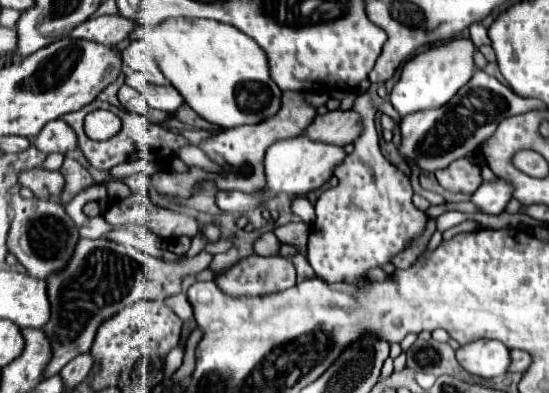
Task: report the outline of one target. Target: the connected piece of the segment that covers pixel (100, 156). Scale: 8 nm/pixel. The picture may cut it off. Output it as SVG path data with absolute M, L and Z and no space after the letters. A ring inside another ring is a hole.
M94 99L90 105L82 107L80 111L74 111L74 113L64 115L62 119L64 119L64 121L74 129L74 133L78 135L78 147L82 149L84 157L88 159L88 163L90 163L92 167L96 167L96 169L102 169L102 171L108 171L108 169L112 169L112 167L118 165L118 163L132 161L134 157L150 159L150 161L154 161L154 159L168 159L168 157L174 159L174 157L178 157L178 151L180 151L182 147L190 145L182 135L176 133L176 139L174 139L174 133L172 133L170 129L166 129L166 127L162 127L162 125L154 125L154 123L146 121L146 119L140 117L140 115L134 115L134 113L122 109L122 107L114 107L114 105L110 105L110 103L106 103L106 101L100 101L100 99ZM94 109L108 109L108 111L116 113L116 115L122 119L122 129L120 129L120 133L118 133L116 137L112 137L112 139L108 139L108 141L92 141L92 139L86 137L86 133L84 133L84 129L82 129L82 123L84 123L84 117L86 117L90 111L94 111Z

